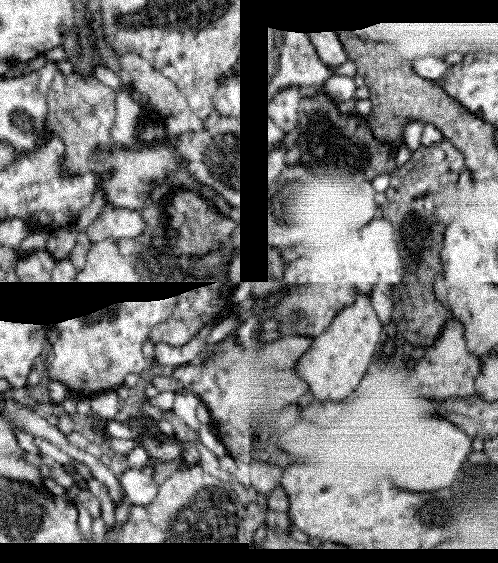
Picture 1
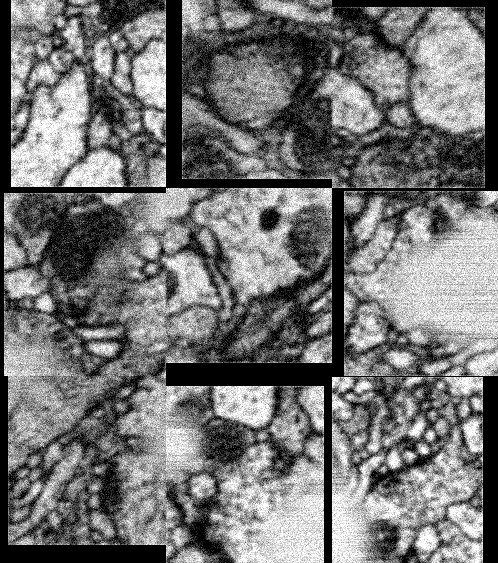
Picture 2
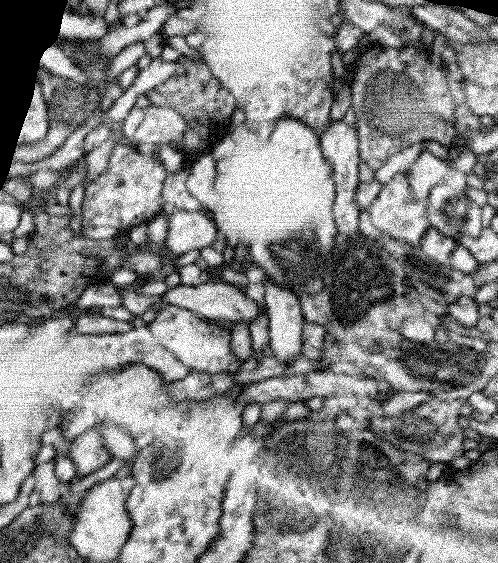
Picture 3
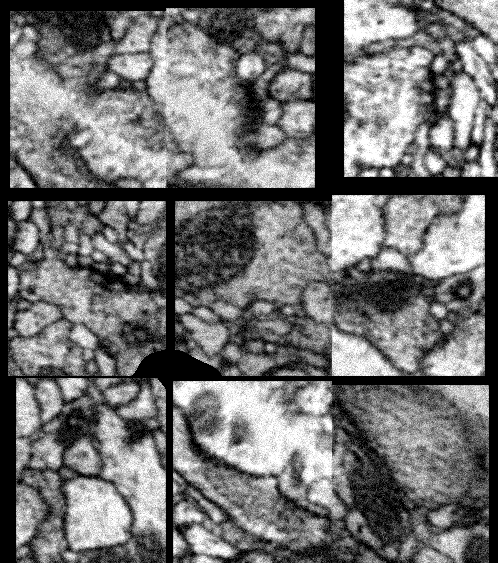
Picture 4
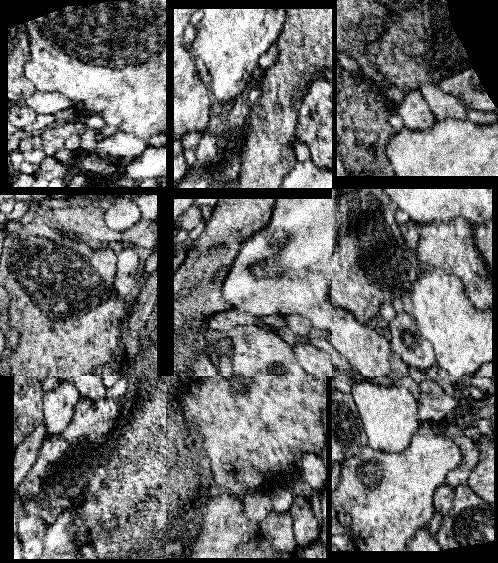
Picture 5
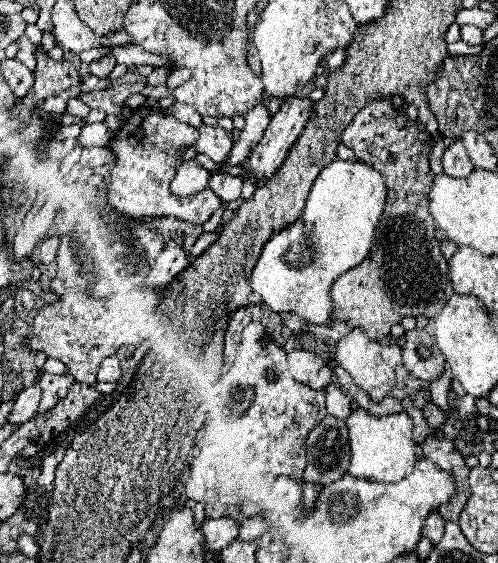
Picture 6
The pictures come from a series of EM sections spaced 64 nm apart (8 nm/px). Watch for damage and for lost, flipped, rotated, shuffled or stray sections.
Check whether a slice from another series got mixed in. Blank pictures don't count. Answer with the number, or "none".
3

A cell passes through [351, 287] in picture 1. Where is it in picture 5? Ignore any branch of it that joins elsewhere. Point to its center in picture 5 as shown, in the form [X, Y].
[454, 248]

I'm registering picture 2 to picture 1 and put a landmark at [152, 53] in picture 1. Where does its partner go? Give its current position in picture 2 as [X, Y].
[411, 240]

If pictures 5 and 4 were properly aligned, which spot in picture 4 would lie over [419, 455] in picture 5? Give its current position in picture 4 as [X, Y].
[140, 491]

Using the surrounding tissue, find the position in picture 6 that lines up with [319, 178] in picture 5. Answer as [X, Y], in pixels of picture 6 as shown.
[356, 177]

